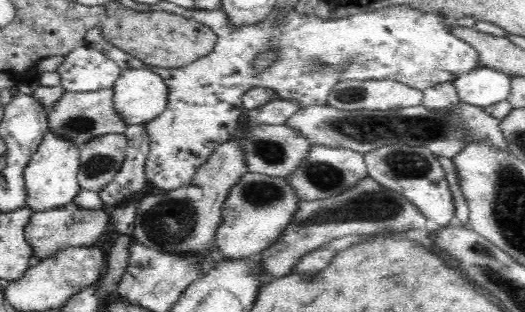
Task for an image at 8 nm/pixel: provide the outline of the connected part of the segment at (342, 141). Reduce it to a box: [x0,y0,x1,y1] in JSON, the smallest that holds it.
[284,103,508,159]

